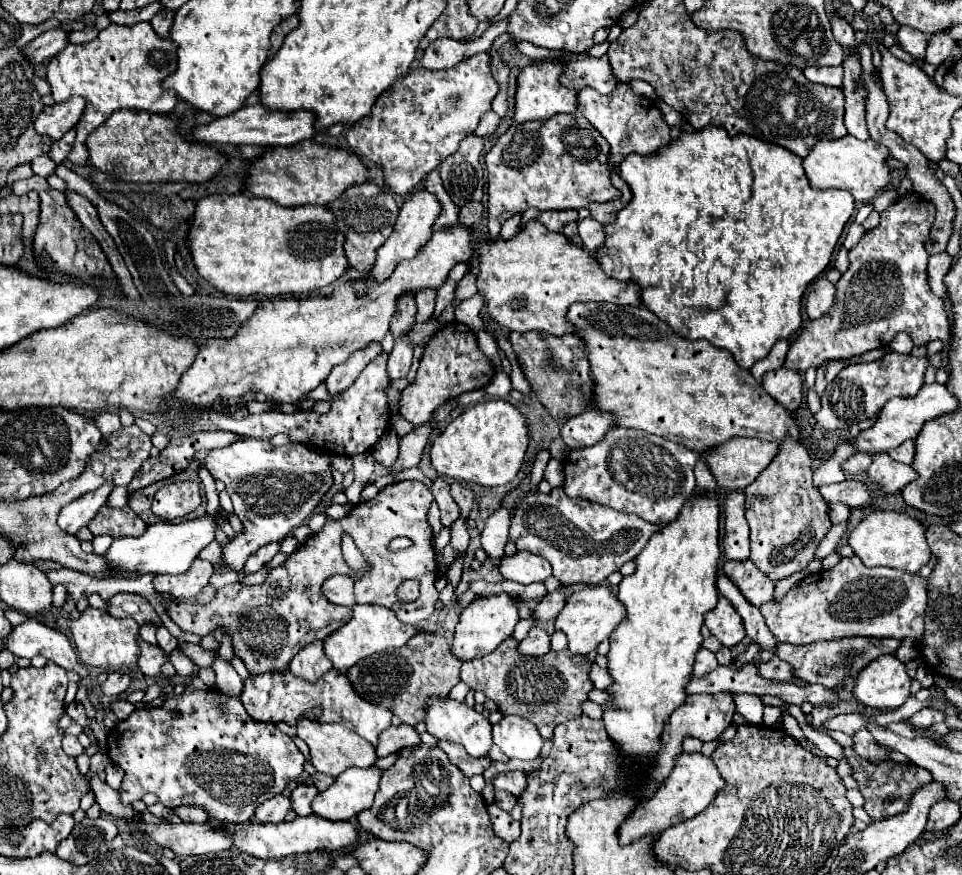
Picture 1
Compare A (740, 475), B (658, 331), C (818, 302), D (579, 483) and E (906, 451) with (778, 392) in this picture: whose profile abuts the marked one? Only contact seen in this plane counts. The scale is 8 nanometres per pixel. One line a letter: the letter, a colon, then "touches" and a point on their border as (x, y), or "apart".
A: apart
B: touches (774, 399)
C: apart
D: apart
E: apart

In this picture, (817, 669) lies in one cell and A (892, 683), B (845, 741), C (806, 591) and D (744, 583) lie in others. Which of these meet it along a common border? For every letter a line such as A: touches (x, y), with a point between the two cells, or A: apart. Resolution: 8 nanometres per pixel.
A: touches (873, 660)
B: apart
C: touches (806, 643)
D: apart

